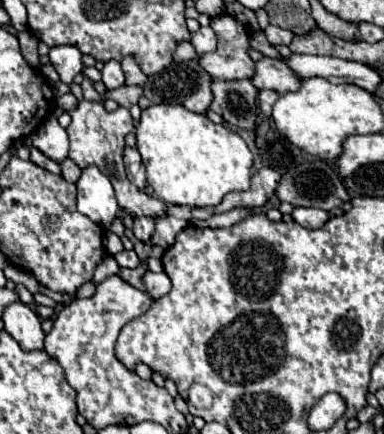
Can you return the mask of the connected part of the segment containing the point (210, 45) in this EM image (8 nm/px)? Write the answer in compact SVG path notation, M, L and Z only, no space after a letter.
M209 26L207 28L199 28L195 34L191 34L191 44L193 44L195 52L201 56L201 54L213 52L217 48L217 36Z

